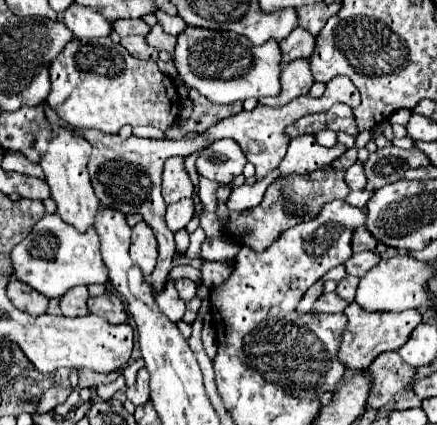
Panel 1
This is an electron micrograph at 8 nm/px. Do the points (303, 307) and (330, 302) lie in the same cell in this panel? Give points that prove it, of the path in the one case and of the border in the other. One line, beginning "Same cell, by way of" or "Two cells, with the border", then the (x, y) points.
Two cells, with the border (312, 311), (315, 301), (323, 293)

